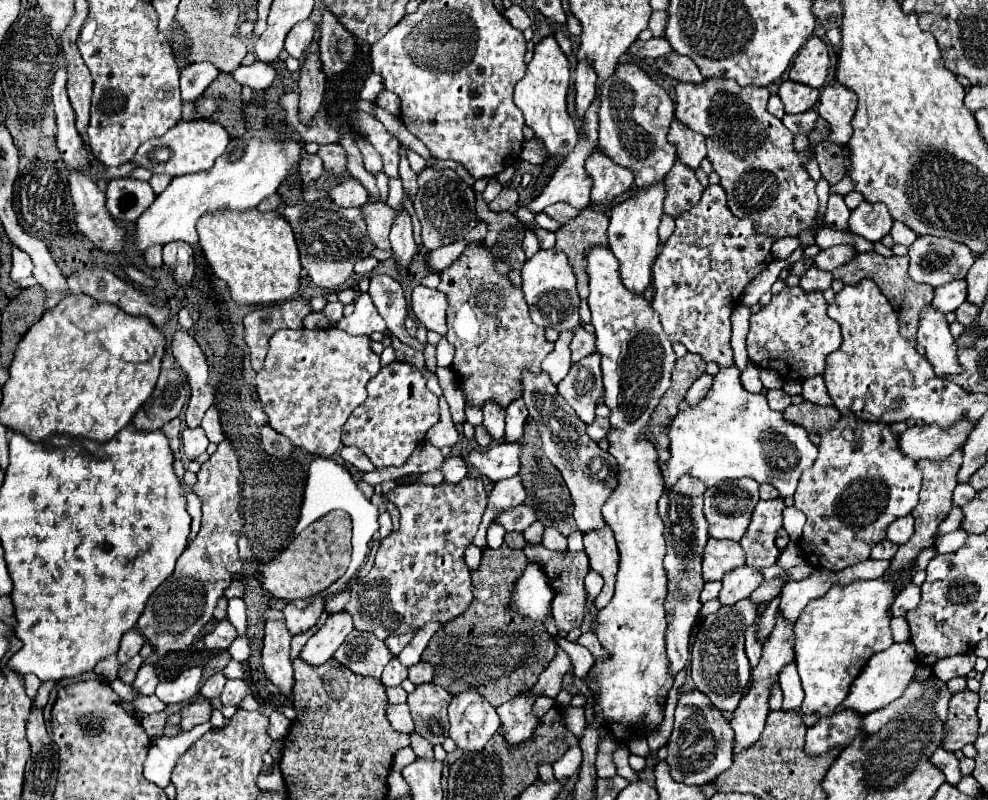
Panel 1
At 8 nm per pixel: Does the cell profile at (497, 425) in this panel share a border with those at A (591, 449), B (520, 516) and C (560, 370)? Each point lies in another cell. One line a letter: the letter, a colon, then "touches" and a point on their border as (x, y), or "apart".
A: apart
B: apart
C: apart

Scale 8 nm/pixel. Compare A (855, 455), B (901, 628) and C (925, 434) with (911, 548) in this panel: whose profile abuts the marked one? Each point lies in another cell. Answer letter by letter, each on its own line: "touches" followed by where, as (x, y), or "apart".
A: touches (920, 486)
B: apart
C: touches (939, 460)

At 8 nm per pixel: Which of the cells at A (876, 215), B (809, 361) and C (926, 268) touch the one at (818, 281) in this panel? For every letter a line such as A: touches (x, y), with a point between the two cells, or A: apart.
A: apart
B: touches (809, 291)
C: apart

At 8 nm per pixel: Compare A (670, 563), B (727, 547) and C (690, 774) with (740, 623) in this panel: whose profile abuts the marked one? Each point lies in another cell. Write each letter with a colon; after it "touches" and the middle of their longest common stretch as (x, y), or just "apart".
A: touches (691, 641)
B: apart
C: touches (709, 699)

